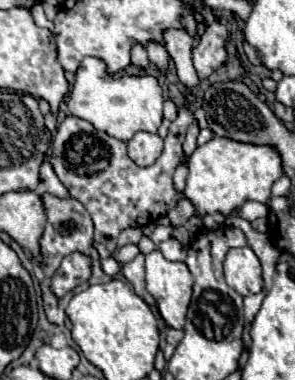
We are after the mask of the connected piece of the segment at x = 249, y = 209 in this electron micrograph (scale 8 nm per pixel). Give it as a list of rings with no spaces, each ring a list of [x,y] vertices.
[[[244,202],[242,208],[236,210],[238,216],[242,216],[244,220],[252,222],[256,218],[262,218],[262,216],[268,216],[268,206],[262,204],[262,202]]]

